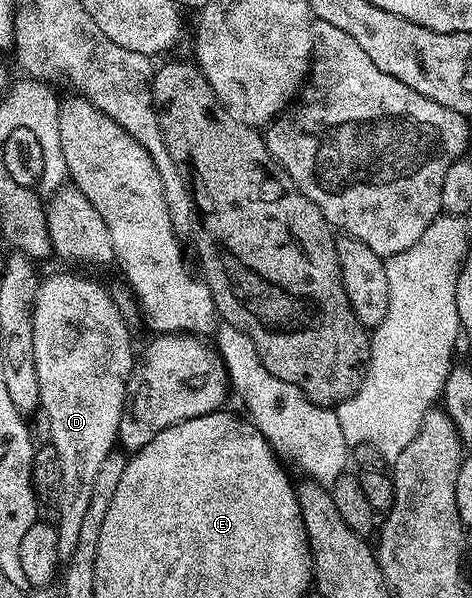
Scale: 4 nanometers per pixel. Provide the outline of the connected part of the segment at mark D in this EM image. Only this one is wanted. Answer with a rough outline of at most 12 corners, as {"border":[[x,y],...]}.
{"border":[[45,276],[34,303],[40,409],[60,456],[61,562],[132,378],[110,293]]}

